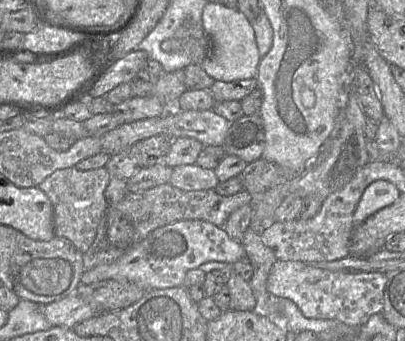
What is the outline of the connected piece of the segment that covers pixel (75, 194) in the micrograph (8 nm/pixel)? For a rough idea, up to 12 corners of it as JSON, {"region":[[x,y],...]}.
{"region":[[67,167],[38,187],[55,236],[81,252],[109,205],[106,167]]}

